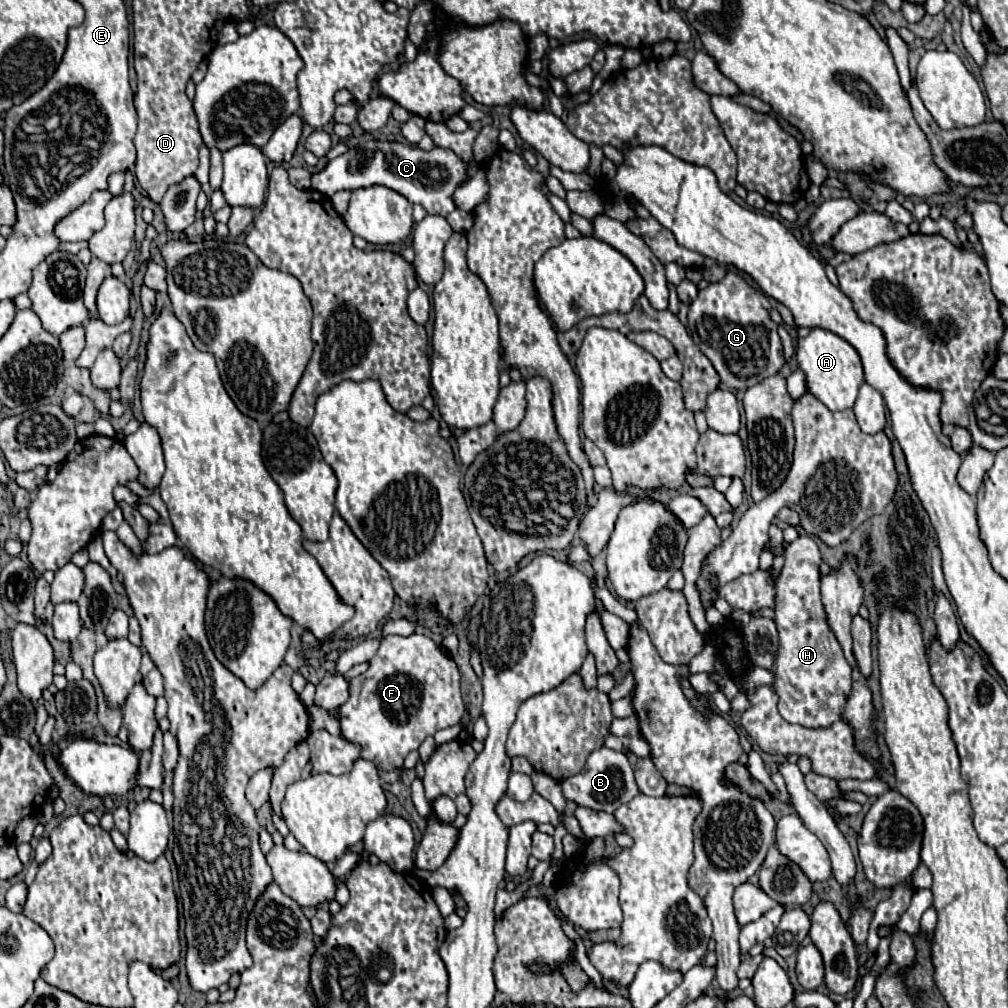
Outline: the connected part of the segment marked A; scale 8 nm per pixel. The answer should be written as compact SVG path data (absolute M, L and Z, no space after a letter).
M813 328L807 338L799 338L797 360L799 368L807 376L807 390L829 410L845 410L855 404L857 392L865 382L865 374L857 350L847 340L825 328Z

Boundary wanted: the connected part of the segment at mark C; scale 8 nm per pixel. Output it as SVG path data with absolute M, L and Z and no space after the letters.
M369 140L355 148L349 148L349 152L331 160L325 170L313 174L311 188L325 196L333 196L339 190L357 190L381 184L403 194L409 202L421 204L429 214L447 216L455 210L451 194L463 180L465 162L461 162L459 156L455 156L451 150L433 148L431 152L423 152L417 146L411 148L399 142Z

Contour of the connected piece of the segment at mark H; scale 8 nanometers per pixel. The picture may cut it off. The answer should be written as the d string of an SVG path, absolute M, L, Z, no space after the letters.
M803 534L787 546L785 566L777 580L775 624L779 630L779 654L773 682L779 694L779 712L787 722L809 728L829 726L843 718L843 704L851 692L851 666L827 626L819 594L821 554L813 536Z

